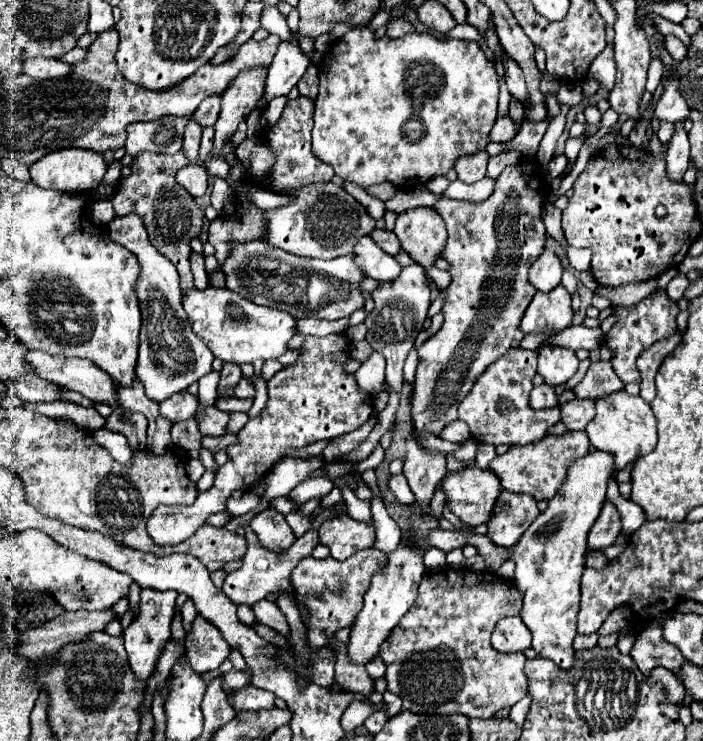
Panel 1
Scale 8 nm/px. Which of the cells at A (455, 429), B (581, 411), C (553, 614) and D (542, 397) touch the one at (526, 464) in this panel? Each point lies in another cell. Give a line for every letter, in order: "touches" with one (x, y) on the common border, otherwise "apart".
A: apart
B: touches (576, 430)
C: touches (566, 475)
D: apart

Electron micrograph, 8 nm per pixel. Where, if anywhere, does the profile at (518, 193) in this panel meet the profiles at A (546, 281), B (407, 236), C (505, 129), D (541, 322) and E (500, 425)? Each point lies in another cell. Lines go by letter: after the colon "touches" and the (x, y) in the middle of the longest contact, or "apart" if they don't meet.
A: touches (530, 268)
B: touches (445, 227)
C: apart
D: touches (523, 315)
E: touches (481, 375)

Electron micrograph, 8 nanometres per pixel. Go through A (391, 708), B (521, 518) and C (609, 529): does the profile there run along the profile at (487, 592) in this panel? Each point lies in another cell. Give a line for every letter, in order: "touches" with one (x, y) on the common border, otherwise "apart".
A: touches (397, 696)
B: apart
C: apart

